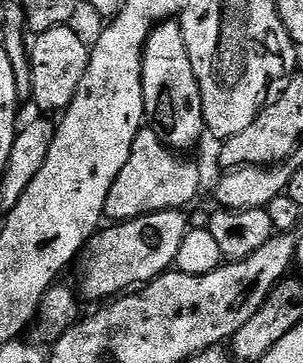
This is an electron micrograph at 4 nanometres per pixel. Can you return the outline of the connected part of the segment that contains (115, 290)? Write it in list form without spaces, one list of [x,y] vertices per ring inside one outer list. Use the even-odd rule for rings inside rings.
[[[181,210],[156,212],[102,227],[89,239],[79,257],[80,295],[86,301],[105,302],[142,284],[149,284],[156,276],[170,271],[176,265],[179,246],[183,246],[183,238],[191,227],[190,221],[185,221],[185,215]]]

